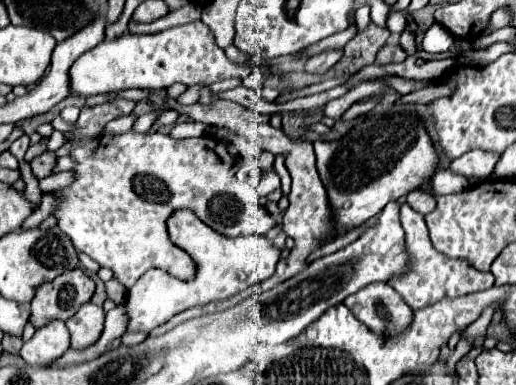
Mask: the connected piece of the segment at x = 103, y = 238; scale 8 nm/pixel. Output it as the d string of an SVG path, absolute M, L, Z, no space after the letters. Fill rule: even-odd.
M103 130L95 138L79 142L75 132L65 134L67 144L75 144L69 152L75 162L75 166L71 168L73 182L53 192L59 198L57 208L53 210L53 218L79 252L85 252L101 266L111 268L115 272L115 278L125 288L131 288L133 282L137 282L149 268L161 268L182 280L194 278L195 263L185 251L173 245L167 232L165 222L175 210L191 208L201 222L223 236L267 234L275 226L273 216L261 208L255 190L245 180L237 178L237 166L233 164L233 160L223 162L215 150L209 150L209 144L213 142L209 142L207 138L173 140L163 132L137 134L133 130L127 130L123 134L109 134ZM217 192L219 198L227 202L227 212L217 212Z

